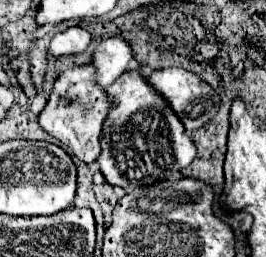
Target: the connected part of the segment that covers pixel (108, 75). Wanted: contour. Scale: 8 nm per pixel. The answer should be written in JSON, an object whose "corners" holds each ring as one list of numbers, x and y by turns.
{"corners":[[120,36,100,40,92,52,92,66,96,68,98,86,110,86,110,82,114,82,126,70,130,60,132,48]]}

